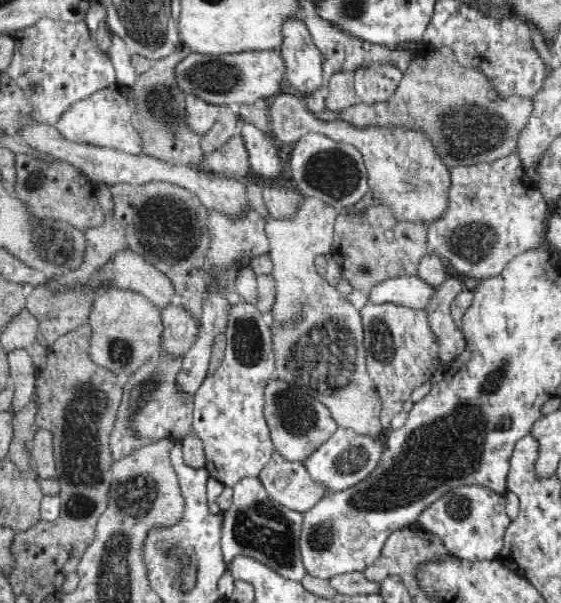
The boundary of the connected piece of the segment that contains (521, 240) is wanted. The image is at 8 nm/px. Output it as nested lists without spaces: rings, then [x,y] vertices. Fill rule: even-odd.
[[[511,152],[491,163],[450,168],[450,176],[447,210],[439,220],[433,220],[426,226],[431,253],[441,257],[453,271],[479,280],[491,278],[503,272],[503,268],[518,254],[541,248],[545,244],[545,206],[536,195],[533,195],[534,182],[527,176],[517,153]]]

